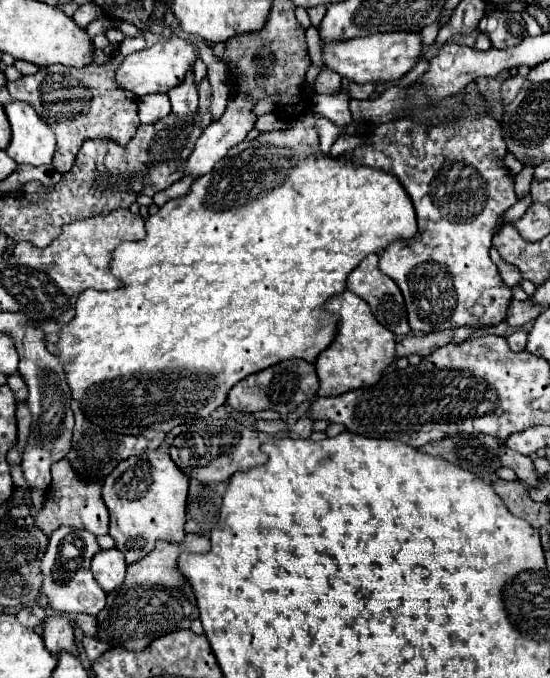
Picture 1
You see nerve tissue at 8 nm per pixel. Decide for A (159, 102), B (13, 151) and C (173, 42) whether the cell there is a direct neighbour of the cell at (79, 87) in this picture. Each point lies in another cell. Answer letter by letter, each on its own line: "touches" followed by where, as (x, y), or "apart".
A: touches (137, 111)
B: touches (44, 122)
C: touches (119, 66)

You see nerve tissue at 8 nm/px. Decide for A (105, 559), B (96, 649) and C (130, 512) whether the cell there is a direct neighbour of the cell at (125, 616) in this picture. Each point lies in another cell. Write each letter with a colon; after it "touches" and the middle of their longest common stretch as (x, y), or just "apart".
A: touches (122, 581)
B: touches (102, 641)
C: touches (154, 545)

